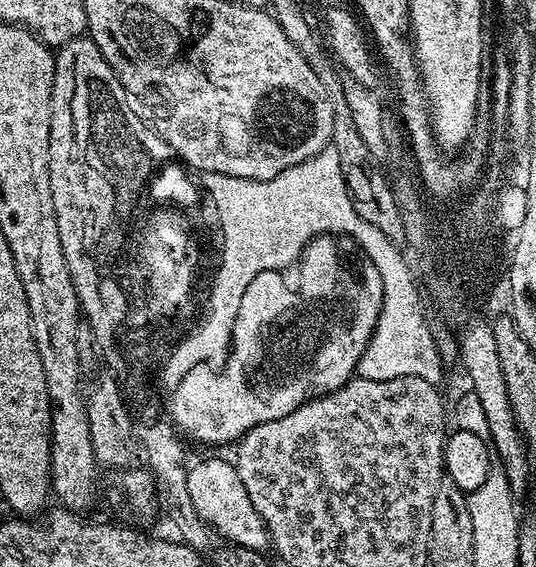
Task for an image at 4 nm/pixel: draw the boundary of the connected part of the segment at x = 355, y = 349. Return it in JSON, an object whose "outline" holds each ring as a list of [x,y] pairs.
{"outline":[[[317,235],[309,241],[308,245],[300,253],[298,270],[300,269],[300,289],[291,289],[284,282],[285,274],[278,269],[267,269],[254,279],[250,279],[250,285],[246,291],[242,291],[242,303],[238,303],[238,315],[232,328],[232,343],[226,354],[226,360],[223,362],[224,369],[216,370],[217,367],[212,363],[196,365],[186,375],[175,382],[176,390],[172,393],[172,398],[167,398],[166,413],[172,416],[172,421],[189,437],[192,441],[201,441],[204,445],[224,445],[227,441],[231,443],[239,442],[240,438],[255,425],[266,423],[270,419],[282,419],[282,415],[290,415],[300,405],[305,405],[313,397],[321,397],[327,393],[333,393],[334,390],[340,389],[348,381],[352,380],[360,364],[360,356],[366,351],[368,341],[376,332],[376,321],[380,317],[380,311],[384,308],[384,279],[380,276],[375,265],[363,263],[356,265],[352,269],[350,262],[344,258],[344,253],[340,250],[340,245],[335,236]]]}

